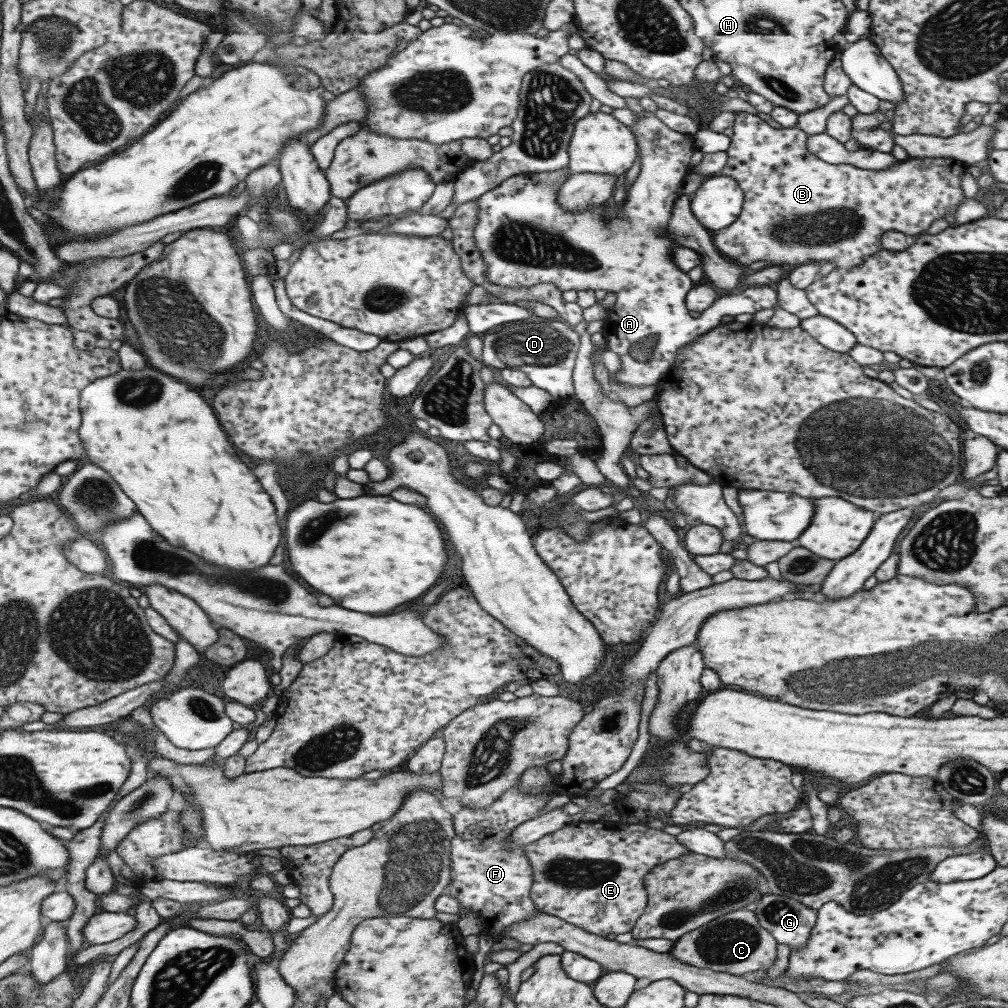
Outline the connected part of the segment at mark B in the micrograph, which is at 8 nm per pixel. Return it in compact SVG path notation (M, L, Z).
M736 114L731 130L726 163L718 174L735 179L744 197L735 222L711 235L717 252L738 265L764 260L767 266L780 264L786 269L809 262L833 262L835 267L851 268L881 250L880 238L885 231L923 233L933 220L947 213L953 215L963 198L959 180L965 163L960 160L906 158L889 168L872 171L851 164L827 164L808 151L802 130L773 128L753 114Z

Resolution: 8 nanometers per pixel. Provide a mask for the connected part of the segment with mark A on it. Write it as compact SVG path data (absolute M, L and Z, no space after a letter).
M623 96L625 102L625 108L631 110L637 115L637 121L631 130L634 132L634 137L636 138L637 150L640 155L640 169L633 183L629 186L626 191L626 197L622 200L620 209L612 209L613 203L610 204L608 219L604 221L602 219L602 213L604 212L604 203L600 205L579 211L574 213L569 212L560 207L557 202L557 191L568 175L571 173L567 167L560 168L559 170L554 170L553 172L538 172L538 173L521 173L515 176L510 176L500 182L495 188L484 192L481 196L476 198L474 202L477 207L476 212L476 223L473 227L473 240L475 243L475 249L481 253L483 262L486 268L486 280L489 284L496 284L497 286L503 286L505 288L517 288L533 286L534 284L539 284L543 282L551 283L556 286L559 290L565 292L565 290L605 290L605 292L612 292L615 295L615 302L610 306L608 311L608 317L603 323L601 331L605 334L606 348L611 352L617 354L622 364L622 368L614 374L614 379L625 386L649 386L650 384L655 385L660 379L660 376L667 372L667 369L673 364L675 360L676 352L679 348L687 346L692 340L695 340L698 336L709 332L712 328L715 328L719 324L721 316L737 316L737 314L755 314L760 310L773 309L776 306L776 292L771 289L768 285L752 285L747 287L745 290L741 291L739 294L728 294L714 300L714 304L705 308L703 312L700 313L700 319L693 318L689 315L687 307L684 305L684 298L686 292L690 289L693 283L687 277L687 273L683 272L674 263L673 257L671 257L671 251L678 248L677 242L673 241L669 236L667 236L666 220L670 218L672 213L673 203L676 198L681 194L682 184L684 183L685 176L691 170L691 165L689 164L689 158L691 154L697 149L692 141L692 135L684 135L680 132L675 132L670 128L667 128L659 119L657 119L653 113L644 111L639 106L639 98L634 96Z

